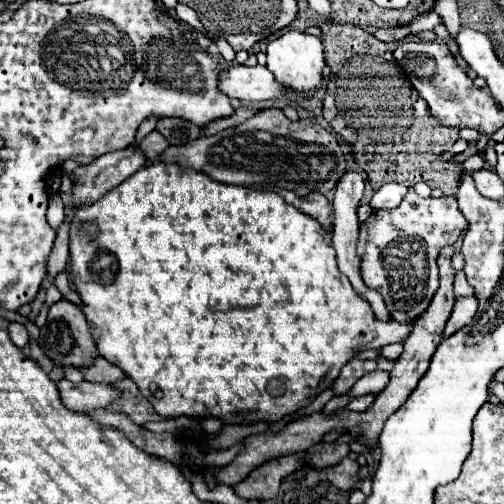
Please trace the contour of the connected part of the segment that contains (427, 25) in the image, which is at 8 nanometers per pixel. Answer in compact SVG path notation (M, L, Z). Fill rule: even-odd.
M427 12L427 14L413 18L411 24L407 24L407 28L411 30L411 34L417 34L421 30L433 30L435 24L441 24L441 18L435 12Z

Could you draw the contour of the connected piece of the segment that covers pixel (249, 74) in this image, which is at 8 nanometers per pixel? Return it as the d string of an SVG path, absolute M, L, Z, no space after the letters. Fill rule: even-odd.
M229 66L227 70L221 70L219 76L221 92L225 92L229 98L239 98L245 102L261 102L271 100L285 92L281 84L273 78L273 74L265 66Z

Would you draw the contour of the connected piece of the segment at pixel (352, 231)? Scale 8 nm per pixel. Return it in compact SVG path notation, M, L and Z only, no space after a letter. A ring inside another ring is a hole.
M345 172L345 176L339 178L337 186L335 186L335 198L333 198L333 248L337 250L337 262L339 262L339 270L349 278L349 282L353 284L353 288L371 304L375 316L379 320L389 320L389 312L385 308L385 302L381 298L381 294L377 290L371 290L363 284L361 274L359 274L359 264L361 258L357 256L357 240L359 240L359 222L357 222L357 208L359 200L361 200L365 191L365 181L361 178L359 172Z

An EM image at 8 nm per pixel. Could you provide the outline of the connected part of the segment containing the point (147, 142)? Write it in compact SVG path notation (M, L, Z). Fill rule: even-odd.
M153 130L151 134L147 134L141 142L139 142L139 148L141 148L141 152L145 152L145 156L149 158L149 160L153 160L153 158L157 158L165 148L167 148L169 144L165 142L165 138L163 138L163 134L159 134L157 130Z

